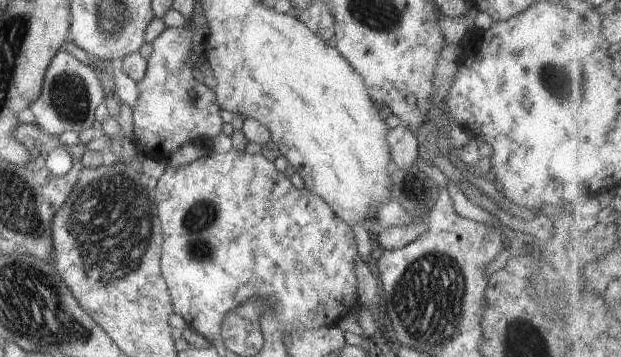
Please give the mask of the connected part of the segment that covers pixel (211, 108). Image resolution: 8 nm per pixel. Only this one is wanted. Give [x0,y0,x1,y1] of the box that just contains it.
[130,17,222,159]

